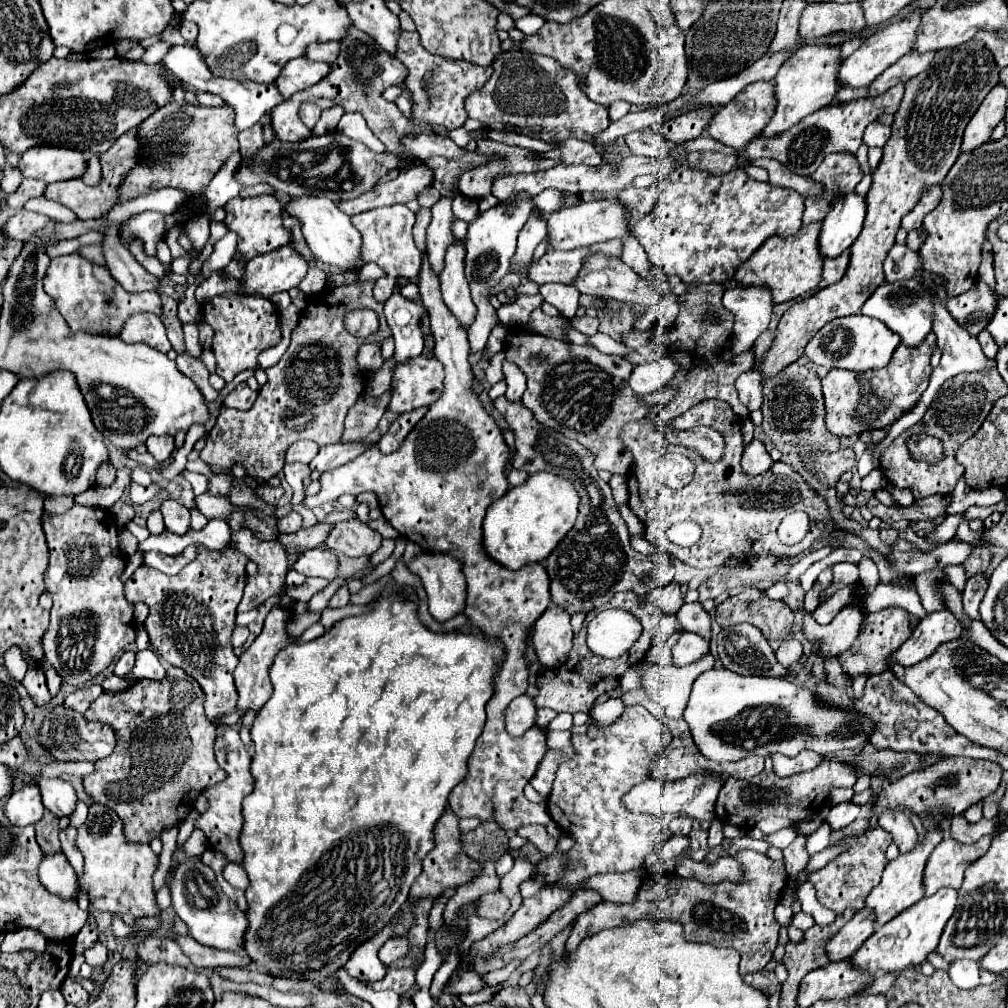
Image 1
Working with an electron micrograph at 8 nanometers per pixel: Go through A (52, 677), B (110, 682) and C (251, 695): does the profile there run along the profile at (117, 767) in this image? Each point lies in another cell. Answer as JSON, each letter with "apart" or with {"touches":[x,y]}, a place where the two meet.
{"A":"apart","B":{"touches":[120,691]},"C":"apart"}

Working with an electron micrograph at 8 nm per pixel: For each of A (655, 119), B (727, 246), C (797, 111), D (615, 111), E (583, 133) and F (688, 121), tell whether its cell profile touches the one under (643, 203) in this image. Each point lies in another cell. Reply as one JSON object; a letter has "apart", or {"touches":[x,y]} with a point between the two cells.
{"A":"apart","B":{"touches":[650,210]},"C":"apart","D":"apart","E":"apart","F":"apart"}

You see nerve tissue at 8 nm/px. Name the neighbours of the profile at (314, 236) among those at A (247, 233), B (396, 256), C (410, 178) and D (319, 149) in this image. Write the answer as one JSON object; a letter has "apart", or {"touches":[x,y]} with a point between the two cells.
{"A":{"touches":[282,206]},"B":{"touches":[361,239]},"C":{"touches":[342,210]},"D":{"touches":[313,195]}}

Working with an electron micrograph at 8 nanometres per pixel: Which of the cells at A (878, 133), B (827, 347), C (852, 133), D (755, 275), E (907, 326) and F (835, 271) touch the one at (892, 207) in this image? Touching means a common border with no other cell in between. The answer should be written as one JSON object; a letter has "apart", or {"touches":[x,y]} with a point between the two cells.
{"A":{"touches":[889,137]},"B":{"touches":[824,326]},"C":{"touches":[901,100]},"D":{"touches":[804,296]},"E":{"touches":[869,296]},"F":{"touches":[845,271]}}

